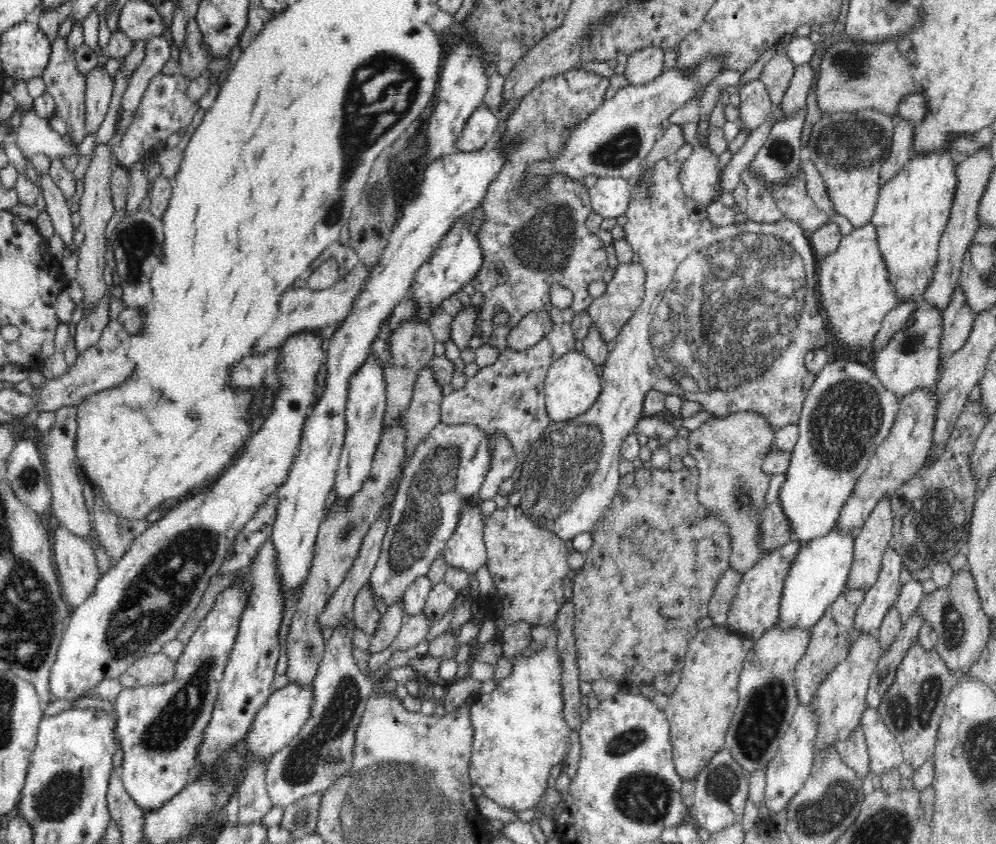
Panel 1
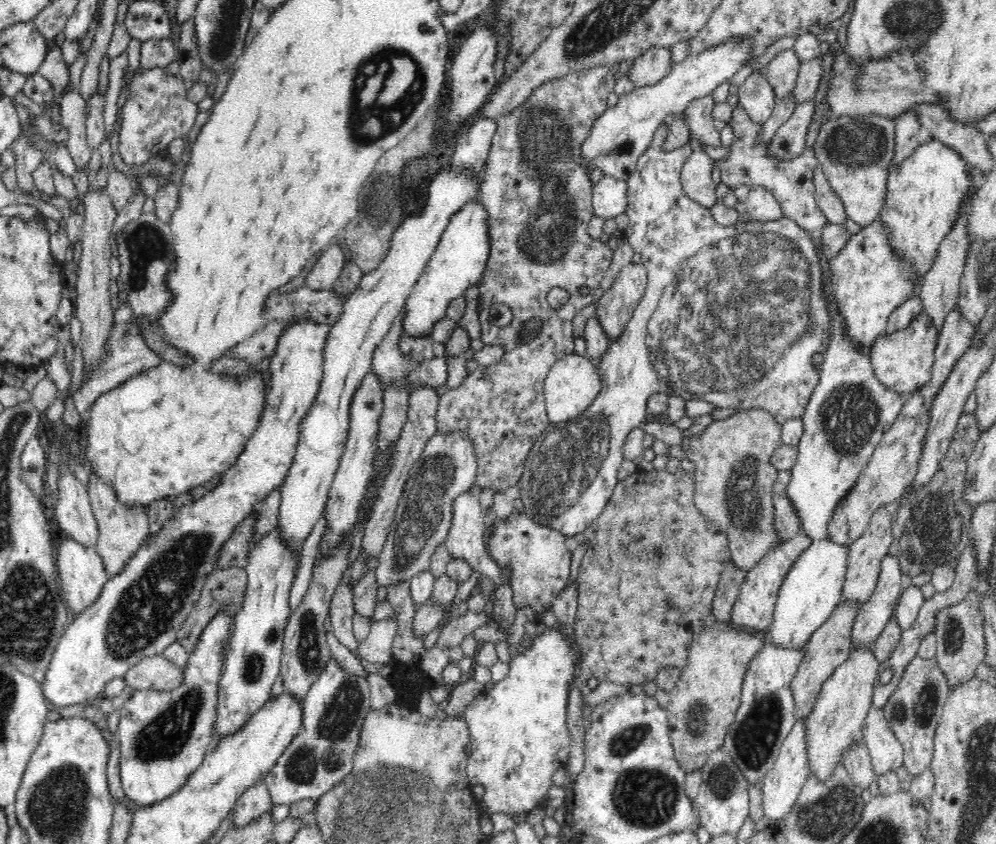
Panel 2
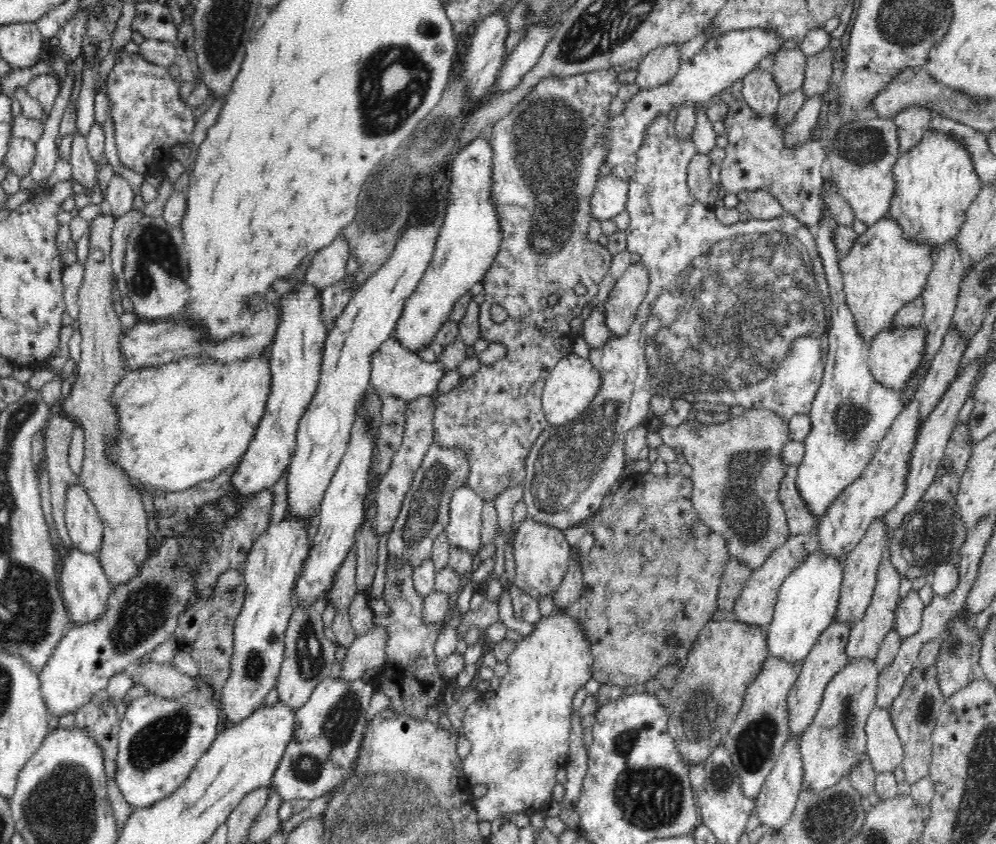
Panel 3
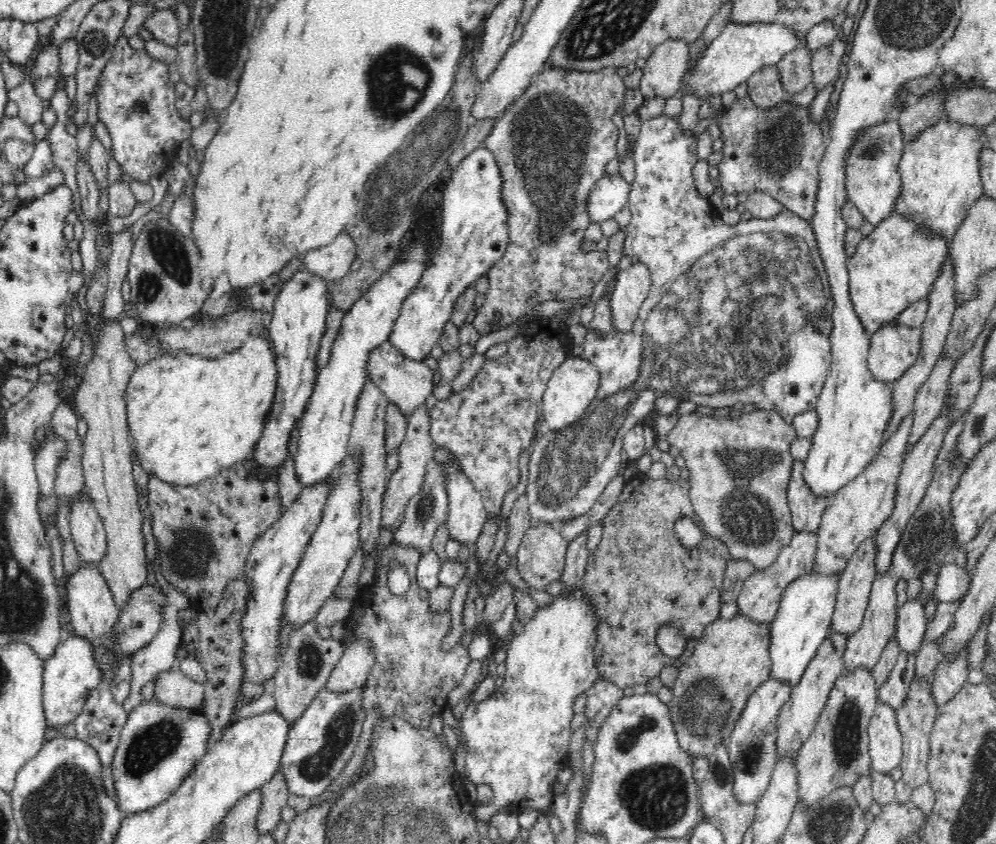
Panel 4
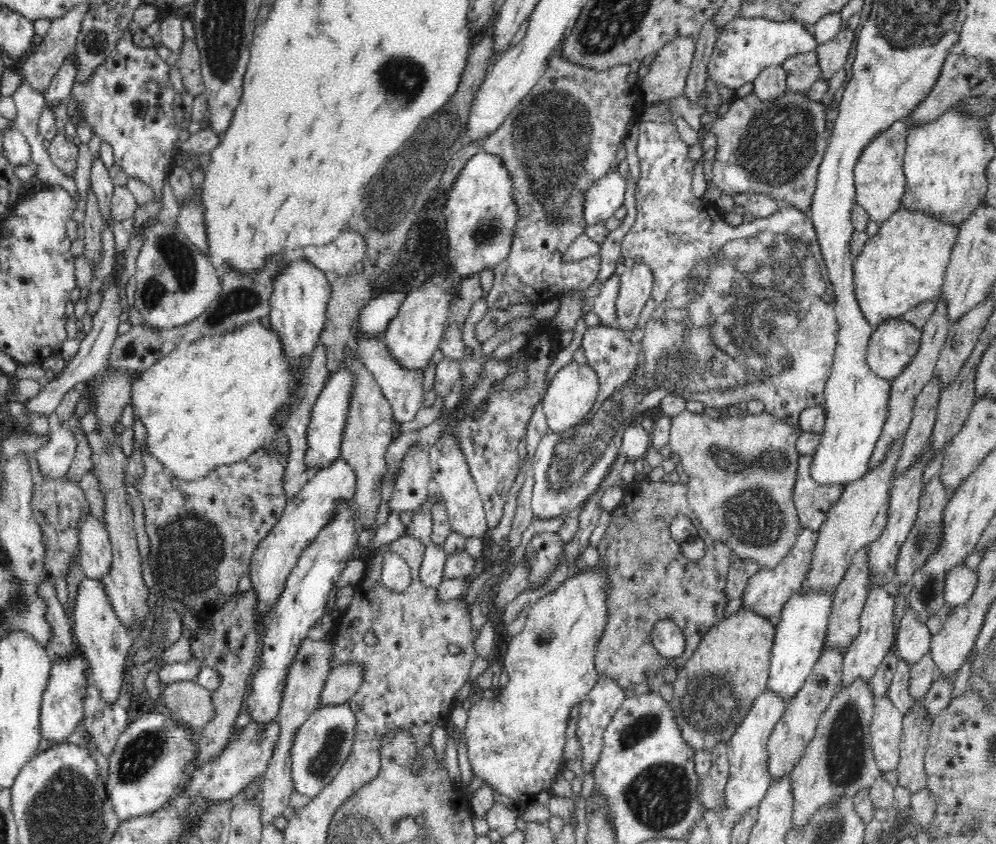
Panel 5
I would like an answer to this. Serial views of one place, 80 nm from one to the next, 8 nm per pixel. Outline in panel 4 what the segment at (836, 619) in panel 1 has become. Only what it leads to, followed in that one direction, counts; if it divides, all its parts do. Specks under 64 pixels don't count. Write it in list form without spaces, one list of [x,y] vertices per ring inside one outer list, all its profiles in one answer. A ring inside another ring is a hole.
[[[830,631],[820,644],[816,656],[808,663],[800,682],[791,690],[790,698],[780,709],[779,719],[777,722],[777,760],[787,756],[796,760],[800,746],[808,740],[828,696],[834,686],[837,678],[844,671],[845,664],[843,661],[844,651],[847,647],[848,634]]]

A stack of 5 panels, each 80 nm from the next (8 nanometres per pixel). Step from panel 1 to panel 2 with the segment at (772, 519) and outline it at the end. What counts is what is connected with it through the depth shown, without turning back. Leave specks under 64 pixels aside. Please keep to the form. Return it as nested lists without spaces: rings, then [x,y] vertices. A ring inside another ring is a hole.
[[[789,470],[778,472],[772,490],[772,505],[774,505],[774,527],[778,531],[778,542],[784,542],[802,534],[800,530],[800,517],[796,507],[792,505],[786,488],[792,478]]]

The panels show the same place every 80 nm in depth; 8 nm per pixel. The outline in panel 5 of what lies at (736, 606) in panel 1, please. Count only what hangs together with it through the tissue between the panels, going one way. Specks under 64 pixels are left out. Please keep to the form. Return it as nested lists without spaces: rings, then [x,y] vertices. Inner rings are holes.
[[[802,529],[800,534],[798,534],[798,538],[796,538],[794,546],[782,558],[780,564],[777,564],[771,569],[762,568],[756,575],[753,575],[749,579],[746,588],[744,588],[744,592],[740,596],[742,606],[760,615],[764,615],[764,617],[773,621],[779,619],[784,604],[802,586],[805,576],[808,570],[810,570],[812,555],[817,545],[817,536],[818,533],[815,530]]]

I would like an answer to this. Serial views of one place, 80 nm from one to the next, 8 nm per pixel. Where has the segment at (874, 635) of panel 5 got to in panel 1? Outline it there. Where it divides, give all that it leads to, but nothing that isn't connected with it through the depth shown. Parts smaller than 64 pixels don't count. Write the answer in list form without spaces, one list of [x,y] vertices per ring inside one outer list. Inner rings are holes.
[[[888,546],[883,556],[878,581],[865,593],[862,604],[858,607],[855,627],[859,633],[877,634],[886,616],[898,598],[902,559],[897,549]]]

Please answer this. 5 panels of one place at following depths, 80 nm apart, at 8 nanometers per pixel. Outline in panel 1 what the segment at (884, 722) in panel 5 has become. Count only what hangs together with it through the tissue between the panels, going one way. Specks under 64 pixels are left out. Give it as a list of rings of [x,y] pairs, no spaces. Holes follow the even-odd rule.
[[[867,707],[862,712],[861,729],[865,736],[869,754],[869,765],[873,774],[886,773],[898,769],[903,754],[899,742],[882,721],[880,711]]]

